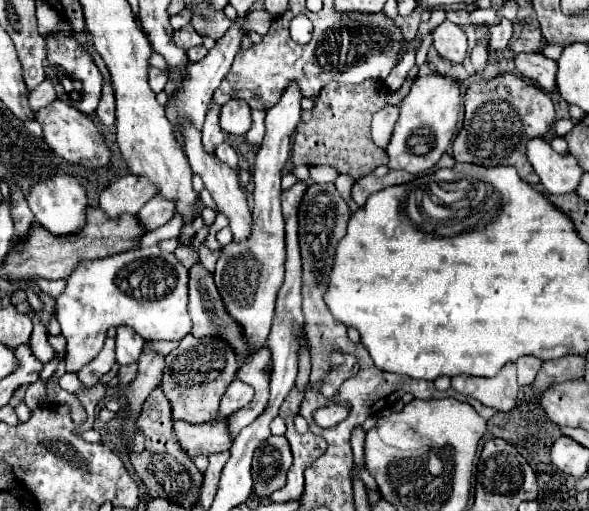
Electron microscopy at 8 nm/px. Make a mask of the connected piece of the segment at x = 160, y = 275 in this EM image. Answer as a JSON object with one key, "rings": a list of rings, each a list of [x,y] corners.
{"rings":[[[157,245],[125,251],[97,261],[83,261],[71,271],[65,283],[65,291],[57,297],[55,317],[67,339],[67,372],[77,373],[101,351],[109,327],[127,325],[145,341],[181,341],[191,331],[191,317],[187,313],[187,269],[173,253],[165,253]]]}

